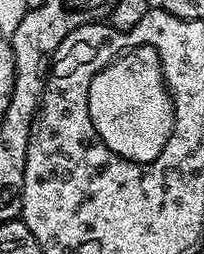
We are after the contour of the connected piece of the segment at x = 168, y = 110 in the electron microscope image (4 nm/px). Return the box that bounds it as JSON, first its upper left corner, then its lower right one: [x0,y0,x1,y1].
[87,45,175,163]

